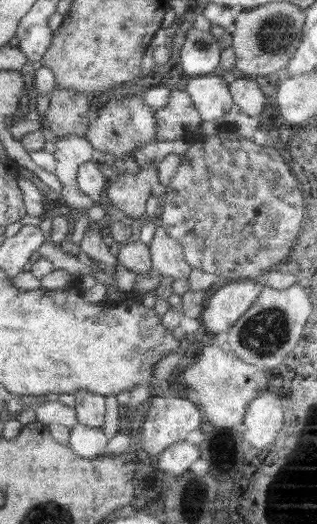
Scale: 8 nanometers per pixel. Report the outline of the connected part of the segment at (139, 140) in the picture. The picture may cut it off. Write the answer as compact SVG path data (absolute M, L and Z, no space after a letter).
M141 96L111 99L98 111L98 117L88 123L85 136L95 149L126 160L127 157L134 156L136 147L151 146L157 142L156 117Z

